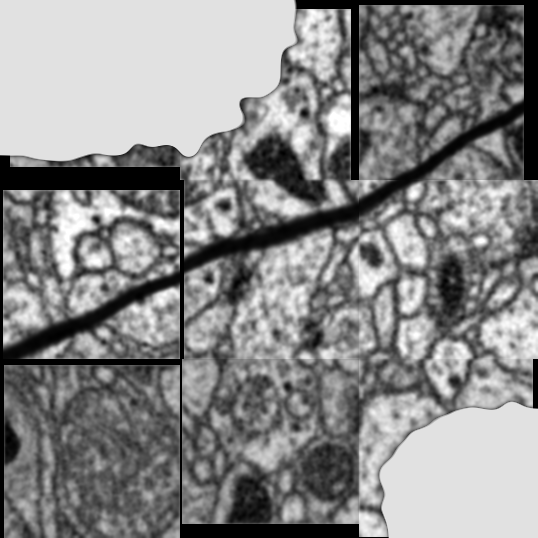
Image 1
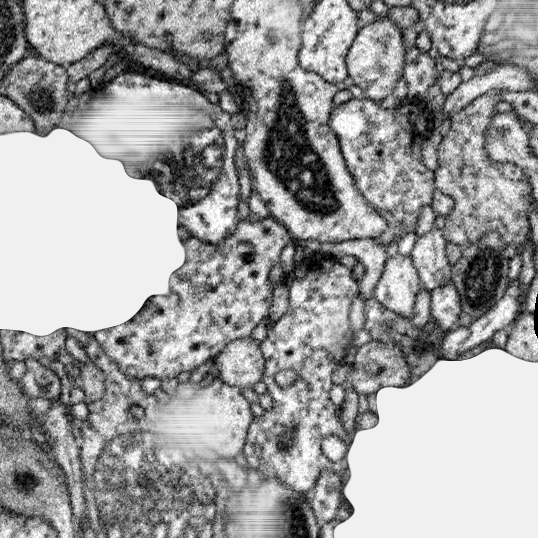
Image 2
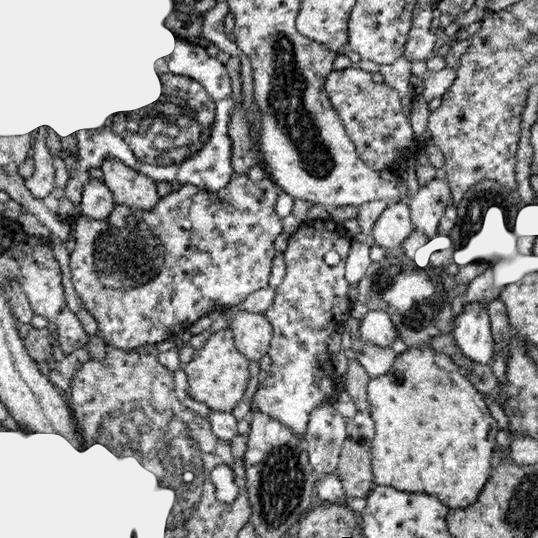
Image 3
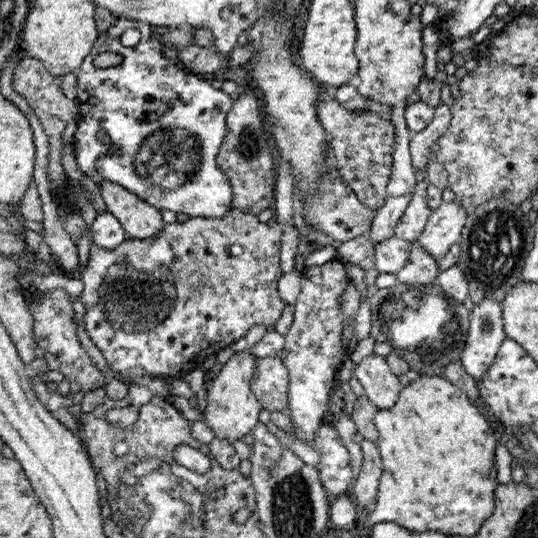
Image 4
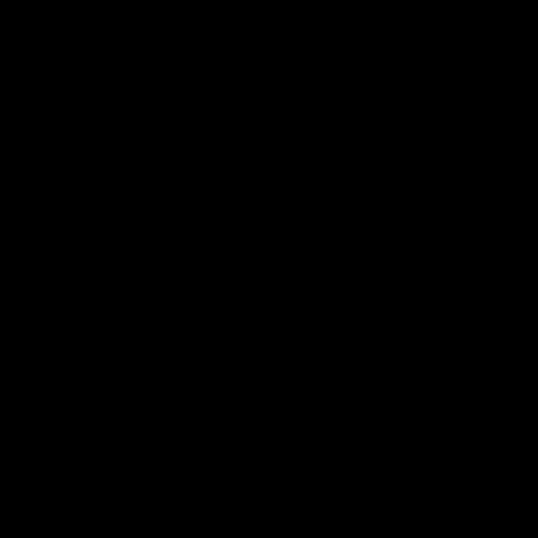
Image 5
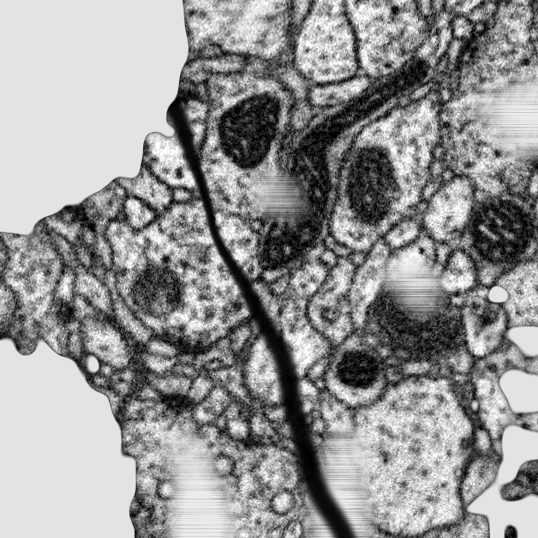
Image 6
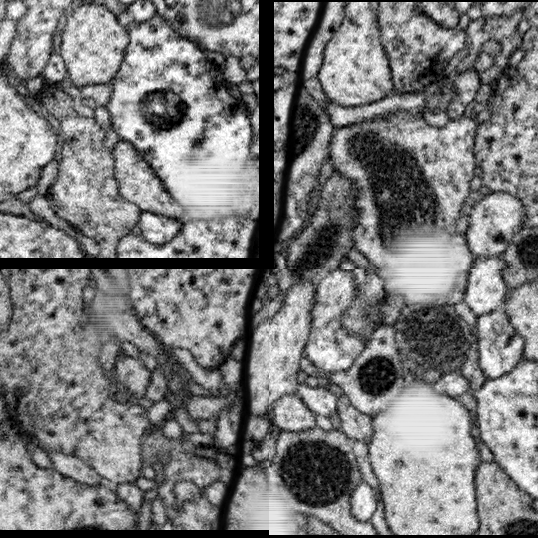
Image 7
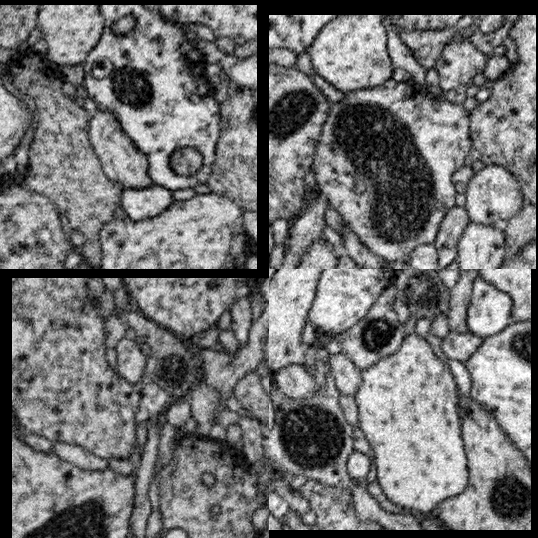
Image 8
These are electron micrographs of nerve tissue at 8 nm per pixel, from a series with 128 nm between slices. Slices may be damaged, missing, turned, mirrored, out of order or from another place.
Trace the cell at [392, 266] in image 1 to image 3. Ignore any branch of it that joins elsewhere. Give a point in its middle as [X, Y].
[395, 224]

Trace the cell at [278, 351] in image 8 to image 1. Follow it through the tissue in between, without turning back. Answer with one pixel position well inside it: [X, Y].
[192, 374]

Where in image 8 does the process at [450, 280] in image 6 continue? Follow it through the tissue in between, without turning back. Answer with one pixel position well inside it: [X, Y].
[481, 250]

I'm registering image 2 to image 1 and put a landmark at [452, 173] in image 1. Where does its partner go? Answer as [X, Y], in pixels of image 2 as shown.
[485, 191]

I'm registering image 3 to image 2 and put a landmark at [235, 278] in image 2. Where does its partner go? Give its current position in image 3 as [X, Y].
[230, 240]

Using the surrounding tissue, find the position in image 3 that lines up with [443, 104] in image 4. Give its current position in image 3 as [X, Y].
[440, 68]

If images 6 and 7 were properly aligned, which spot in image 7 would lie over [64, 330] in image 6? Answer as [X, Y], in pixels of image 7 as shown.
[79, 348]

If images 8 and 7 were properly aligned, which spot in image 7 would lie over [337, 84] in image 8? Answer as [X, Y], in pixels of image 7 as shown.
[341, 101]

